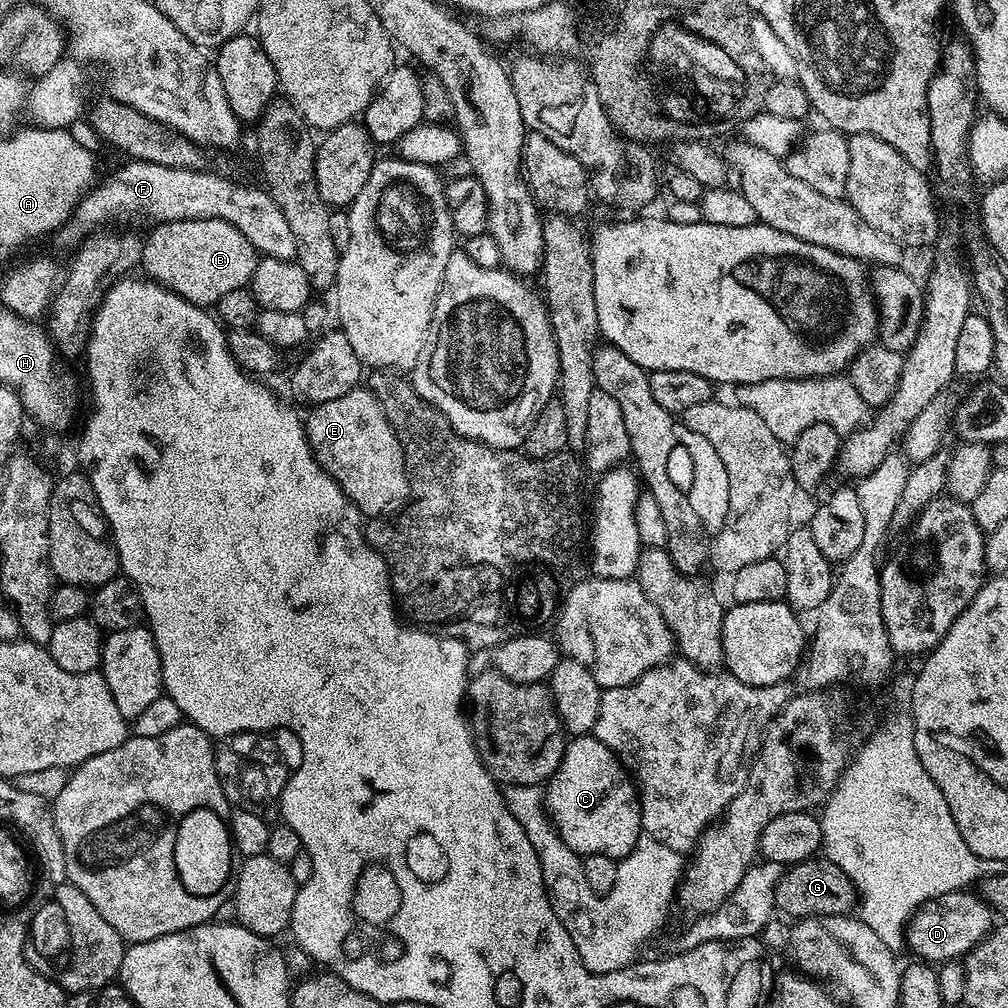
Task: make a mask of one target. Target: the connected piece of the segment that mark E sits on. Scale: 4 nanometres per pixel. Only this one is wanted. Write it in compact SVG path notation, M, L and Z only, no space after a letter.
M357 386L350 394L315 405L311 411L308 420L306 416L306 431L312 454L322 470L335 478L361 517L383 517L391 504L399 505L408 496L402 446L373 392Z

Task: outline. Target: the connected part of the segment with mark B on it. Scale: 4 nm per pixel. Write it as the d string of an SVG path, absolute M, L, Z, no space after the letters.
M165 220L157 223L156 228L149 236L143 237L144 249L140 255L139 267L144 268L143 275L149 280L155 280L162 287L177 292L182 298L186 298L192 304L201 306L219 305L230 290L248 288L252 283L252 275L256 269L258 253L246 238L230 222L221 220Z

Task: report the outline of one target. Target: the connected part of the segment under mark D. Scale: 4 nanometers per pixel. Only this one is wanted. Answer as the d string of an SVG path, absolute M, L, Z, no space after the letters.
M972 890L942 894L912 915L906 929L906 948L924 962L956 962L968 955L994 927L994 913L987 900Z

